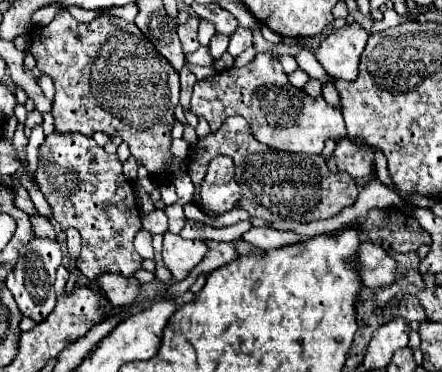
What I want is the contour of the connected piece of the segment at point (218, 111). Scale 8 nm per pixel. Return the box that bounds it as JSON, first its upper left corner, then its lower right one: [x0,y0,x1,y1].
[190,54,346,154]

